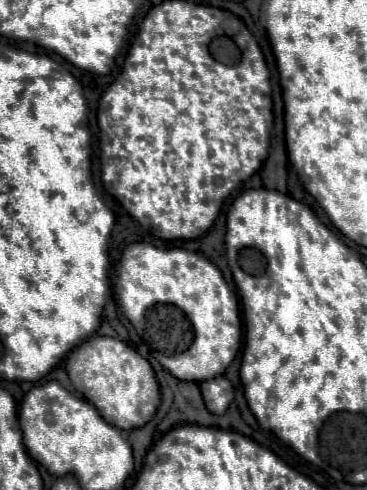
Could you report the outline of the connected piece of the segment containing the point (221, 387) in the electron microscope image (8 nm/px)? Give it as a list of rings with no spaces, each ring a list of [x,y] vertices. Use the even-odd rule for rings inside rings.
[[[217,376],[201,384],[201,394],[211,414],[223,414],[233,400],[233,386],[225,376]]]

